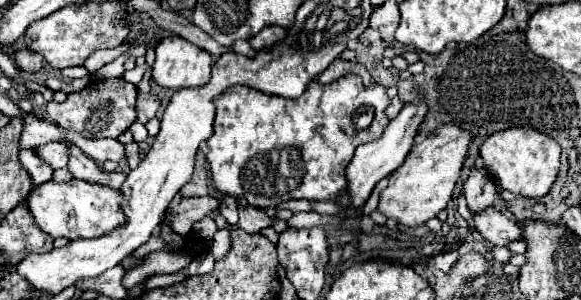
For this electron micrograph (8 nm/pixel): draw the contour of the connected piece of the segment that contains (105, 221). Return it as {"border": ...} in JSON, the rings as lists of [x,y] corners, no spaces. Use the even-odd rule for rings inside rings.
{"border":[[[72,179],[68,183],[56,183],[48,181],[44,185],[36,185],[28,197],[24,199],[24,205],[28,207],[34,223],[50,237],[66,237],[66,239],[90,239],[100,237],[104,233],[114,231],[124,223],[124,215],[120,211],[120,191]]]}

